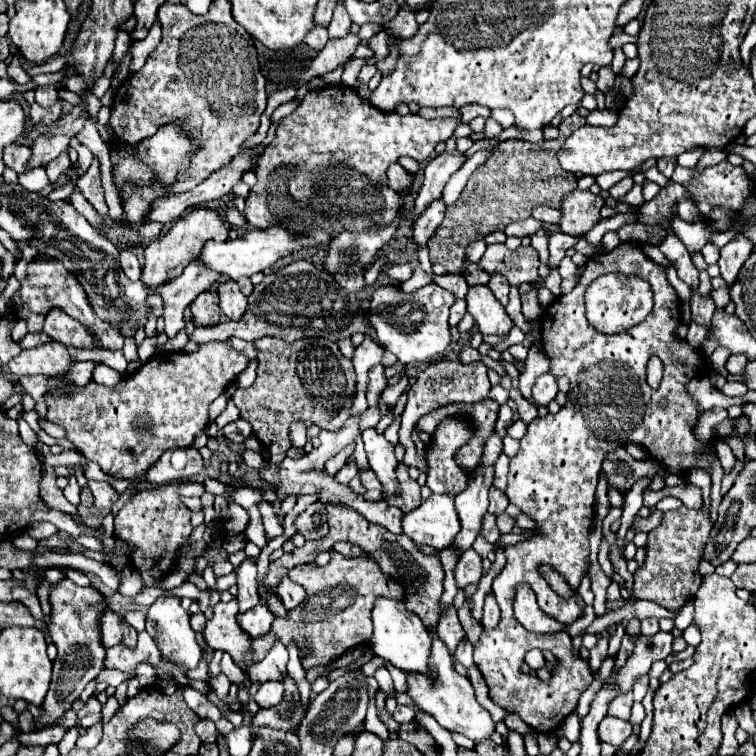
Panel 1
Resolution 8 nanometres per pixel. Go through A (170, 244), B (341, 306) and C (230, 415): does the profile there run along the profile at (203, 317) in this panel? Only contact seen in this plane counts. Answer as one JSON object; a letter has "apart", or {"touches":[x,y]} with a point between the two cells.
{"A":"apart","B":{"touches":[199,323]},"C":"apart"}

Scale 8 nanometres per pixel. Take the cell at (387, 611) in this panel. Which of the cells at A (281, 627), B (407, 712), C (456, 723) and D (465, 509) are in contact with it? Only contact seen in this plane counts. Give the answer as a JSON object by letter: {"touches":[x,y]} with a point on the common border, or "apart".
{"A":{"touches":[371,611]},"B":"apart","C":{"touches":[428,663]},"D":"apart"}

